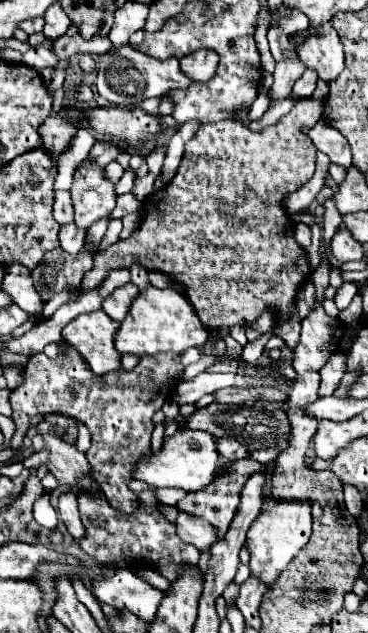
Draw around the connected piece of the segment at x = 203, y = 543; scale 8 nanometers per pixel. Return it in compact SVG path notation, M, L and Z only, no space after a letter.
M179 510L175 528L177 528L177 536L183 542L193 544L199 550L207 550L217 542L217 530L213 530L213 526L209 526L209 522L205 522L199 516L191 516Z

